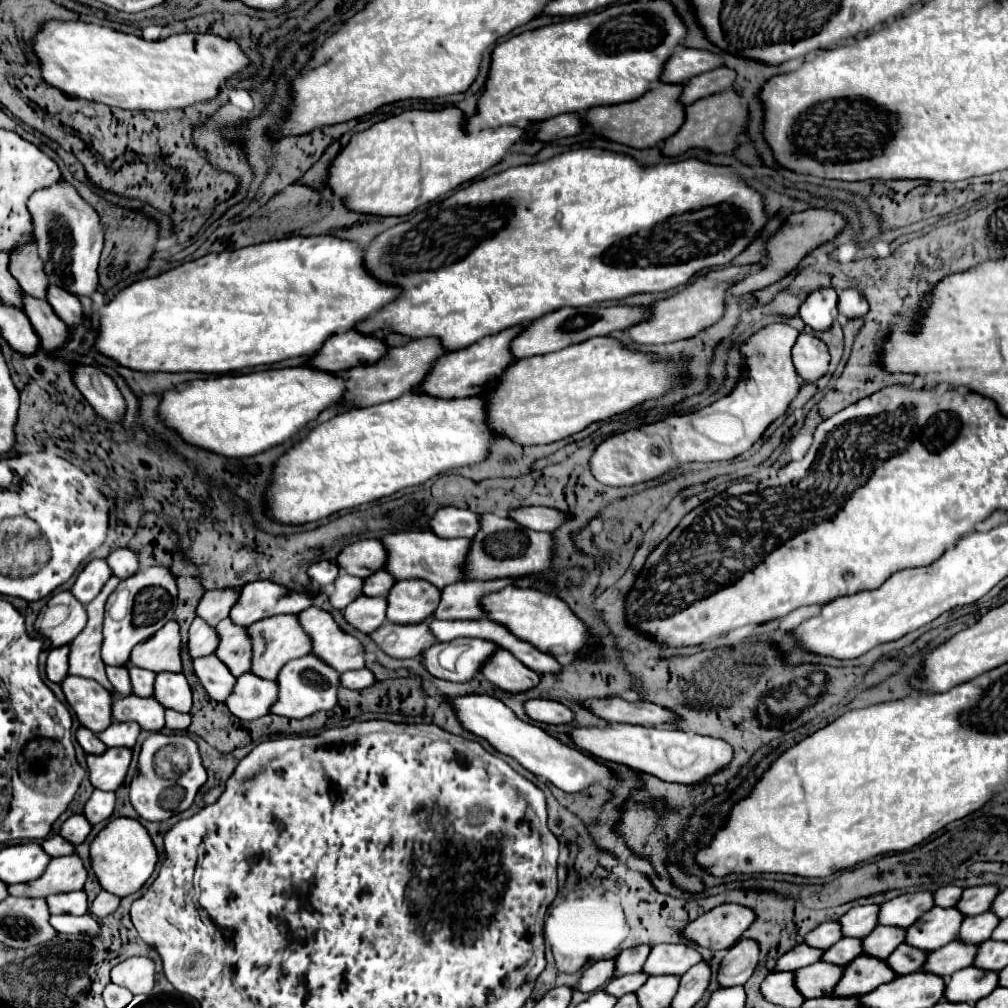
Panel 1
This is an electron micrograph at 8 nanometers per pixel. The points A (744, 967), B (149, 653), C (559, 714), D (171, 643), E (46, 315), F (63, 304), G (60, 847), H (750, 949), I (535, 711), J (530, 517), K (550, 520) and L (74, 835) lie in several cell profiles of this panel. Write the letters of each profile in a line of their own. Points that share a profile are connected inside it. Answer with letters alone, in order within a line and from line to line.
A H
B D
C I
E
F
G
J K
L

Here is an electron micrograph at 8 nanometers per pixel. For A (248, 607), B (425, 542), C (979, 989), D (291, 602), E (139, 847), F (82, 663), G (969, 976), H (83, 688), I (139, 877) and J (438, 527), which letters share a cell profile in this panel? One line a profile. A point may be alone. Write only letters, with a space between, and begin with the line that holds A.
A D
B
C G
E I
F
H
J

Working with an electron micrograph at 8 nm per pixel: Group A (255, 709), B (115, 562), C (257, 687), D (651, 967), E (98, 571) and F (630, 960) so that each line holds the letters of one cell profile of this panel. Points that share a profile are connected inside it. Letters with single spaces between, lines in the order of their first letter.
A C
B
D
E
F

